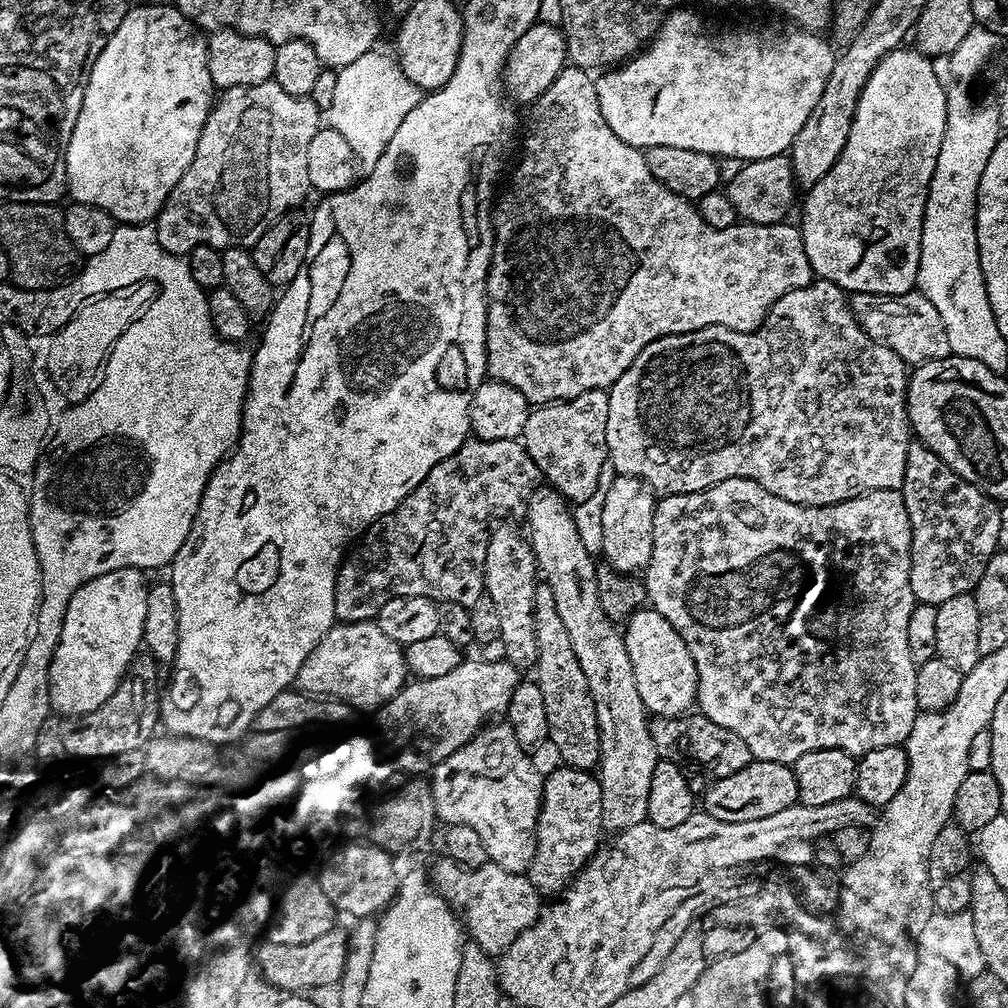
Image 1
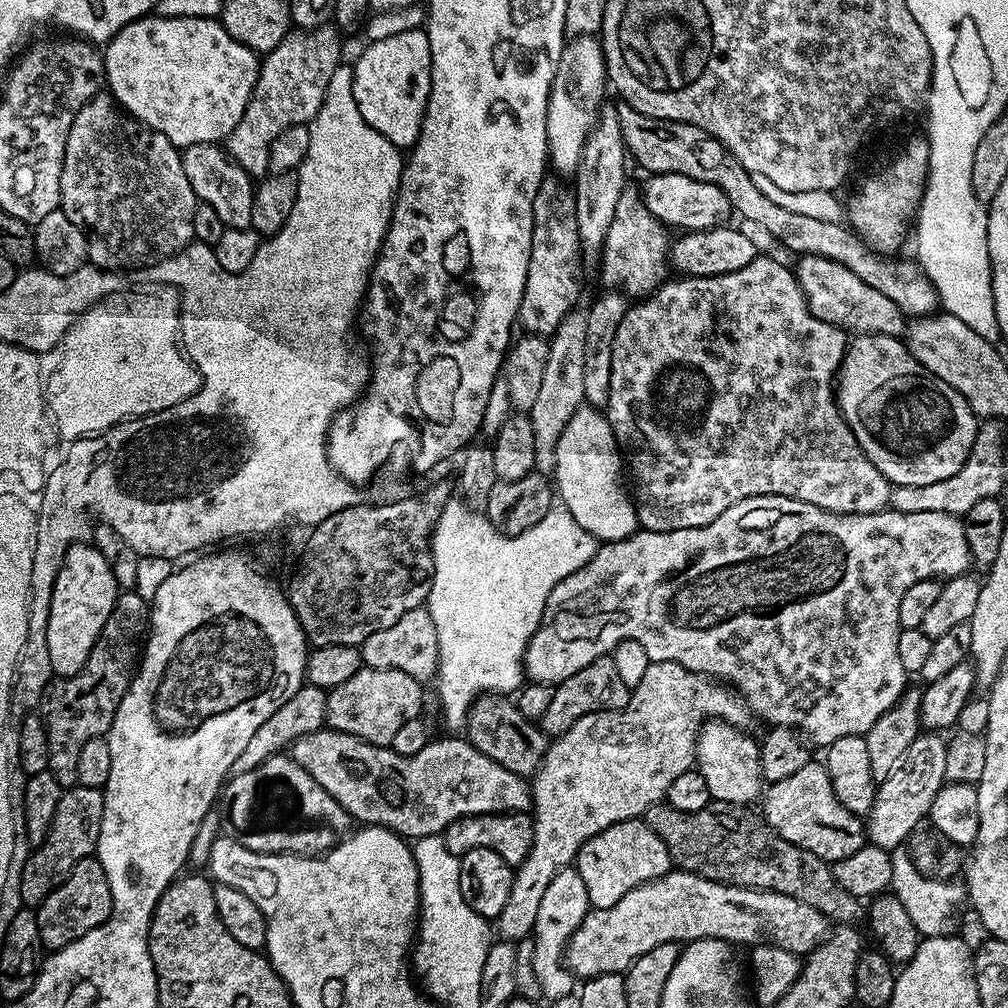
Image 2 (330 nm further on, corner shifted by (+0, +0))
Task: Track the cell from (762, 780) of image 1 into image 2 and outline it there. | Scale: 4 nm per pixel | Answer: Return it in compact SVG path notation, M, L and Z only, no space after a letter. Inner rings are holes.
M810 762L790 774L790 778L768 784L762 792L763 804L762 819L779 836L823 860L835 862L848 858L866 844L865 821L838 802L823 763Z

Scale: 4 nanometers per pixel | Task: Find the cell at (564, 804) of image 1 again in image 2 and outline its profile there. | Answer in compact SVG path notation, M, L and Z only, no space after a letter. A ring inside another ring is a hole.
M637 818L618 822L614 826L606 826L606 830L594 834L594 838L587 840L578 850L574 867L586 886L589 905L592 908L609 908L614 906L614 902L622 902L622 898L626 898L630 890L643 884L651 884L652 881L665 876L667 872L673 871L674 865L670 850L666 850L666 842L662 842L662 838L658 838L658 834L654 834L654 830L650 830L650 826L646 826L643 819Z

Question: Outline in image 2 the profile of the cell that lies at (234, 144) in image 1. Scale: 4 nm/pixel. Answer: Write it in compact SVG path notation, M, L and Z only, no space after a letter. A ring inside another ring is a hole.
M332 26L315 28L309 32L292 30L282 38L282 42L278 42L278 46L274 46L272 52L263 57L250 102L246 106L238 126L234 126L234 130L226 141L228 155L238 162L238 166L245 168L249 176L263 178L269 175L270 146L274 142L274 138L278 138L278 134L282 134L282 130L290 130L290 126L308 124L316 117L318 110L324 104L326 90L330 86L330 78L336 67L342 62L340 40L342 41L341 33Z

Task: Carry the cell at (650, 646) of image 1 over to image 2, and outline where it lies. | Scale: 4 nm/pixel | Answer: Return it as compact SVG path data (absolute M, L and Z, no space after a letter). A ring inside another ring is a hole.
M710 720L700 727L696 733L695 767L706 778L706 786L710 786L713 801L722 804L751 805L751 800L759 801L762 796L762 777L760 774L760 746L755 739L744 733L739 727L728 724L724 720Z

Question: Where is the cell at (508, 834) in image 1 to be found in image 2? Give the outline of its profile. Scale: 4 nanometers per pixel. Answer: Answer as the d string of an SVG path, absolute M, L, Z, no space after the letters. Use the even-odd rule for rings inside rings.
M575 867L563 868L561 872L556 872L546 886L546 894L542 902L538 905L538 918L534 918L531 939L534 942L534 962L532 969L540 983L541 993L552 1000L560 1000L563 996L573 995L574 977L572 971L568 969L564 962L564 951L568 948L574 930L586 918L590 910L586 886L582 883L582 878L576 873Z

